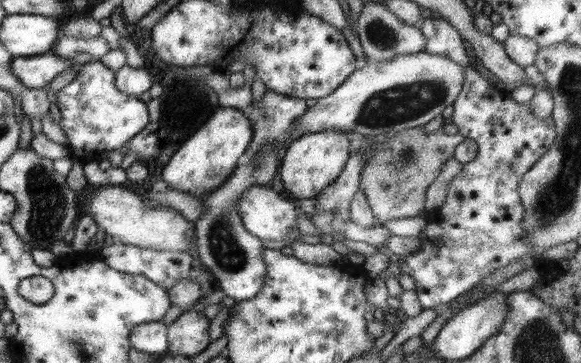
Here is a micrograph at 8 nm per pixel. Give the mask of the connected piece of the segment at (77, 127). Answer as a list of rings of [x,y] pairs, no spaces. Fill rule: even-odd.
[[[91,58],[80,65],[76,80],[58,92],[57,106],[62,119],[59,125],[66,133],[67,148],[70,156],[84,165],[101,158],[103,153],[121,151],[149,124],[147,104],[115,88],[114,77],[114,70]]]

